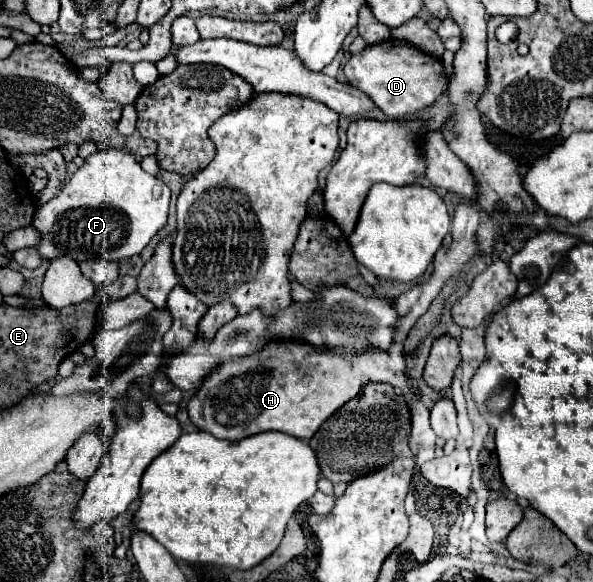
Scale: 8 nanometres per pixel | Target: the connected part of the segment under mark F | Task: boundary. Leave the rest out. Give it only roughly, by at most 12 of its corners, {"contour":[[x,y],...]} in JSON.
{"contour":[[96,151],[38,207],[46,261],[138,255],[170,187]]}

